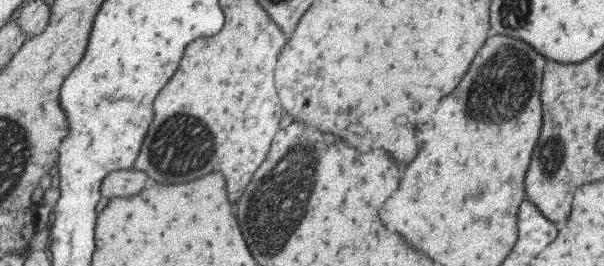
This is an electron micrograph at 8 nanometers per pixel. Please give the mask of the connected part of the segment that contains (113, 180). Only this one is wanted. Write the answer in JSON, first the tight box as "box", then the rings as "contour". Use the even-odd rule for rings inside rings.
{"box":[101,169,149,199],"contour":[[[126,169],[121,171],[110,171],[109,175],[103,179],[101,189],[101,196],[109,199],[113,195],[135,195],[141,193],[149,183],[149,175],[141,173],[134,169]]]}

